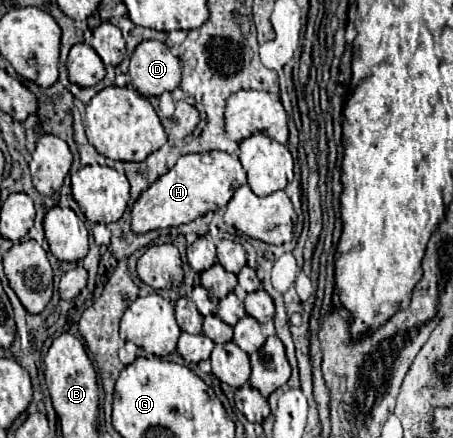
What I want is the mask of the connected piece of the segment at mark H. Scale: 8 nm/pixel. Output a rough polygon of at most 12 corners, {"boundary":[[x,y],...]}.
{"boundary":[[184,154],[130,208],[146,234],[224,208],[246,172],[234,154]]}

